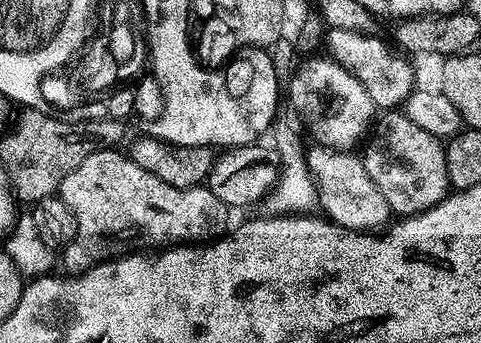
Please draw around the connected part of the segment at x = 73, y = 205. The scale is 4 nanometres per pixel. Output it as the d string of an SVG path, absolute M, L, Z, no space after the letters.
M109 150L106 152L99 152L98 154L90 154L90 158L86 158L86 162L82 162L82 166L78 166L74 170L70 170L70 174L66 174L66 178L60 184L58 193L60 199L66 202L66 206L70 206L70 210L76 219L76 233L74 238L68 244L65 244L62 249L64 255L63 271L68 274L79 274L88 272L96 264L103 264L106 260L119 258L125 255L126 248L124 248L124 240L133 240L136 244L160 244L156 246L183 246L189 242L211 242L223 235L229 227L228 215L230 209L228 205L221 202L206 186L199 188L175 188L174 186L166 186L166 182L162 182L162 178L154 178L154 174L150 174L146 170L142 170L142 166L138 166L132 161L131 155L120 153L120 150Z

